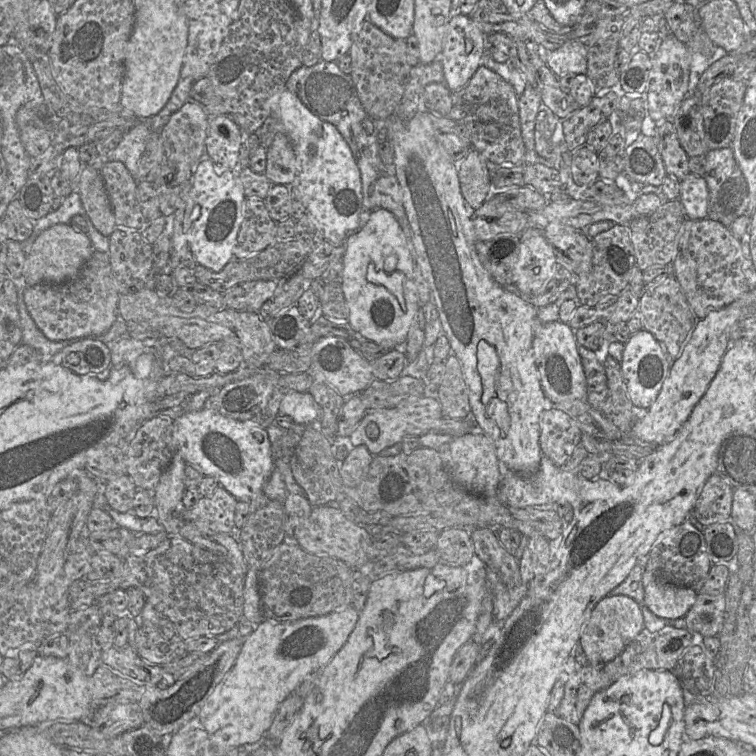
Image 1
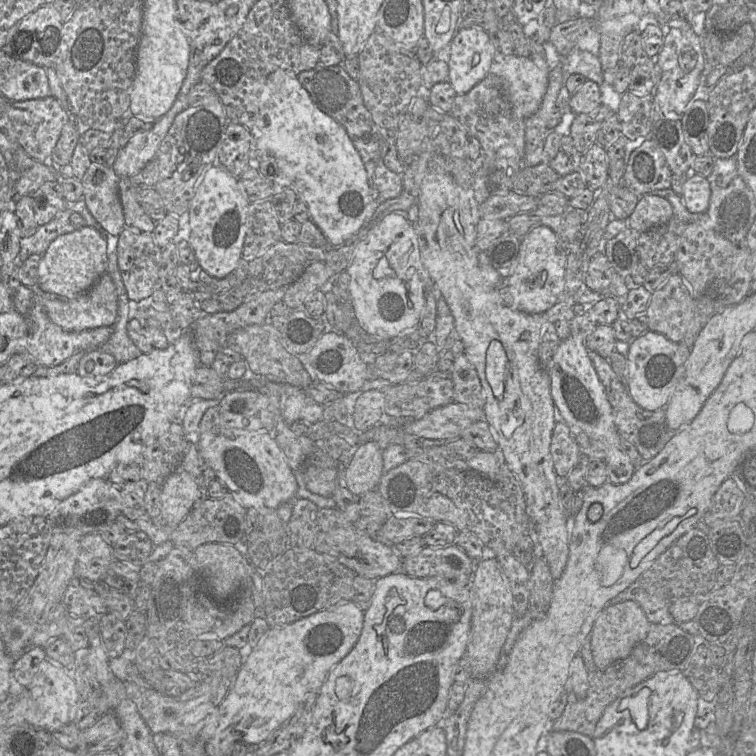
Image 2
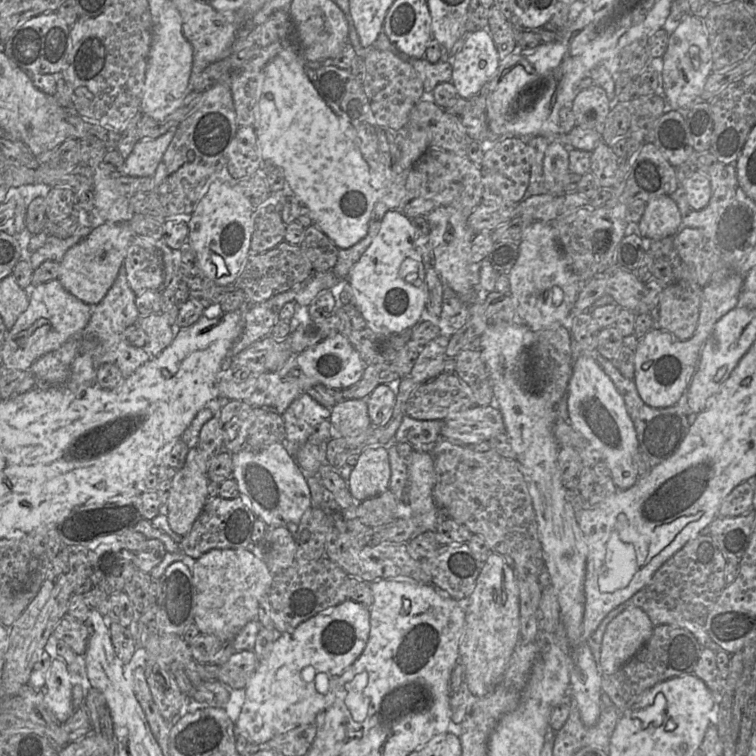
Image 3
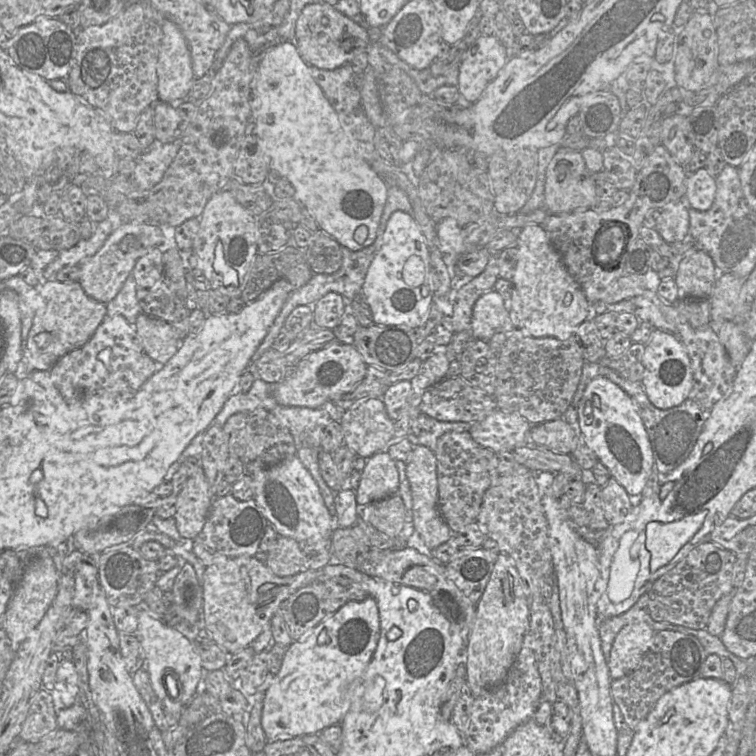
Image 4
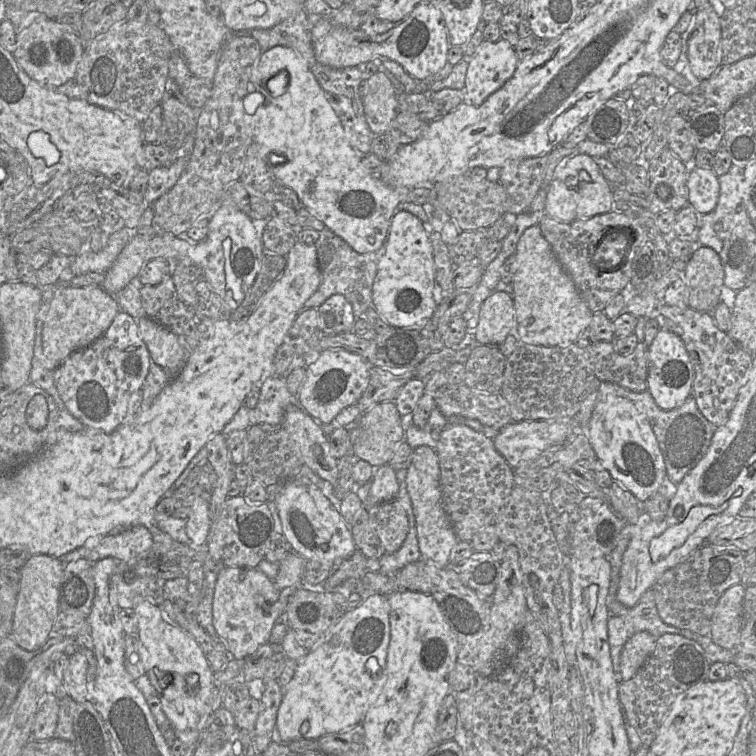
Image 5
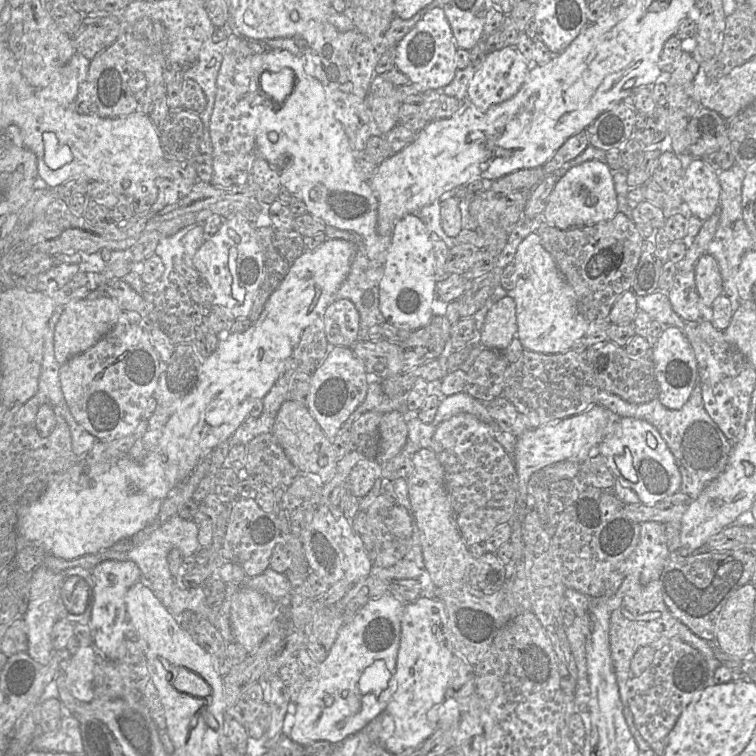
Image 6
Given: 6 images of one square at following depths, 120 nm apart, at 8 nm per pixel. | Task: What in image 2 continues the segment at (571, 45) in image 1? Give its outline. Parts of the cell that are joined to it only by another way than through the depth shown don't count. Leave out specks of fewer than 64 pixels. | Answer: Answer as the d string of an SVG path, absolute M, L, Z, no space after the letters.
M574 49L563 58L562 81L564 81L564 84L572 74L581 74L587 80L591 80L598 85L604 82L599 58L585 50Z

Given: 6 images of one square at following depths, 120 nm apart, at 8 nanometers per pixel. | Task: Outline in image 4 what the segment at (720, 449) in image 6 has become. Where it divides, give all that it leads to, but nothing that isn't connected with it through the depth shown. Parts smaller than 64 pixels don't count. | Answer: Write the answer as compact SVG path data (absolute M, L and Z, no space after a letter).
M585 362L577 390L571 401L571 404L568 406L562 416L562 418L568 424L573 426L577 431L577 407L579 401L583 395L586 385L589 383L589 381L597 376L605 377L619 386L630 396L632 401L637 406L637 412L642 419L649 438L654 460L654 468L656 469L656 471L661 474L666 474L680 466L692 452L707 419L708 411L703 409L694 398L690 397L678 406L668 409L658 409L649 401L640 382L633 382L624 379L617 372L601 365L599 362Z

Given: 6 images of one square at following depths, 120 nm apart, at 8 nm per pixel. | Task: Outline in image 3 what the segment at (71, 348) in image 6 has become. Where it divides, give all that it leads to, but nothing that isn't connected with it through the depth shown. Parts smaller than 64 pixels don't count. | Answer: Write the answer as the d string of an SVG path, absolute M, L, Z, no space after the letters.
M56 279L32 286L29 290L29 305L7 330L2 347L2 366L29 371L31 365L44 354L58 349L68 340L83 334L88 325L93 306L70 294Z

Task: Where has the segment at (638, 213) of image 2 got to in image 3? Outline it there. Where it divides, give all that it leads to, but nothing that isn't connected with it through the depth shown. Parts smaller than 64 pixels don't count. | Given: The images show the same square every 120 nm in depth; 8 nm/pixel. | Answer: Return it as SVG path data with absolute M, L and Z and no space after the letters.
M670 196L650 200L637 224L638 233L646 240L674 237L681 227L681 213Z

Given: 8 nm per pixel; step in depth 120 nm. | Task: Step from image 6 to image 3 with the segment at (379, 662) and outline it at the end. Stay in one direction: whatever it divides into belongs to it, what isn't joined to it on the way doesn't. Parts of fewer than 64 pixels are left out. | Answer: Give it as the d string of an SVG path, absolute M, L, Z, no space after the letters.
M349 599L301 623L292 631L282 633L267 659L260 660L255 674L245 687L245 701L234 722L235 735L244 736L259 745L298 726L315 723L316 716L334 703L337 682L363 653L369 633L370 608Z

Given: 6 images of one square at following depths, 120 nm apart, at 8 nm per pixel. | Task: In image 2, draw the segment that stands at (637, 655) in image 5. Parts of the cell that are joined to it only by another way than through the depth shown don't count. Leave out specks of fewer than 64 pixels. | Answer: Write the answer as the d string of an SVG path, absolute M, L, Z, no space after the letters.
M634 601L608 605L596 618L590 633L593 660L599 670L605 670L626 658L648 634L651 623L643 609Z

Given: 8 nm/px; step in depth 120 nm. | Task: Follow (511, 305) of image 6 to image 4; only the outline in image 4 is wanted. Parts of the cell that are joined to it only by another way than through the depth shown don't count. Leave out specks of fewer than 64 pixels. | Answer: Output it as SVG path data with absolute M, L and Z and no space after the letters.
M495 290L482 294L474 304L471 334L475 339L489 341L498 332L510 333L515 329L509 316L509 304Z

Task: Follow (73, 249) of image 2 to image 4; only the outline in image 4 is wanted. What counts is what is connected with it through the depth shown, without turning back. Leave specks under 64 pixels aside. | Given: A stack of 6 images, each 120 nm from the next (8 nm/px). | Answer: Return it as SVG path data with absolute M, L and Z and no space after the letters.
M124 221L108 236L101 249L79 266L79 284L89 297L107 304L119 293L141 256L153 250L159 250L163 254L170 249L178 249L174 231L175 228L165 224Z

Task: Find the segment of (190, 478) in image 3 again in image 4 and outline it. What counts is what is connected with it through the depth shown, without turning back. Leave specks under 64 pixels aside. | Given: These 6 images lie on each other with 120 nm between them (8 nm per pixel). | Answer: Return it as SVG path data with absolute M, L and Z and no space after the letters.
M203 469L191 475L177 495L174 519L180 535L194 540L202 531L211 505L211 487Z

